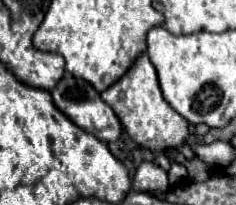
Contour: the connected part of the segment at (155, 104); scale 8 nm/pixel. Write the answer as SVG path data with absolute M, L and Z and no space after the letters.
M146 54L138 56L134 64L128 68L128 72L118 82L114 82L108 90L104 90L100 96L104 102L108 102L114 108L124 130L138 146L144 146L152 152L154 150L166 152L168 148L178 148L186 142L188 122L164 100L156 70Z

